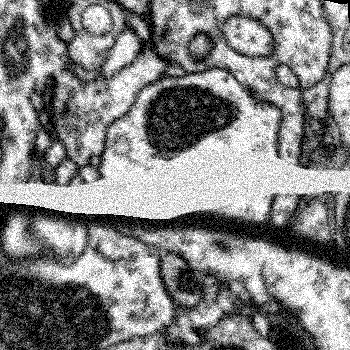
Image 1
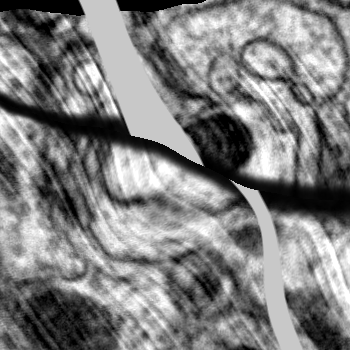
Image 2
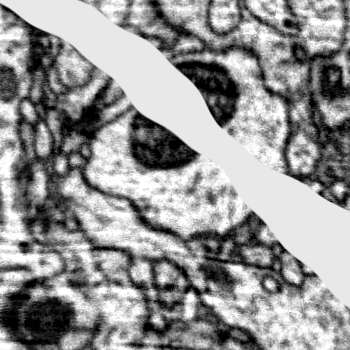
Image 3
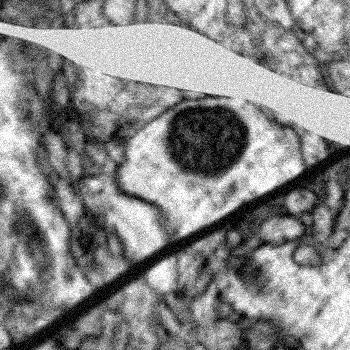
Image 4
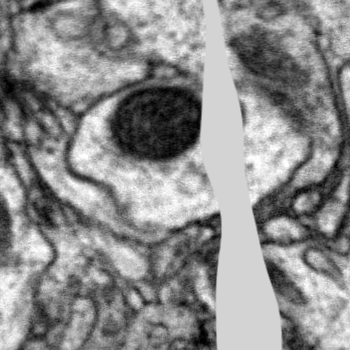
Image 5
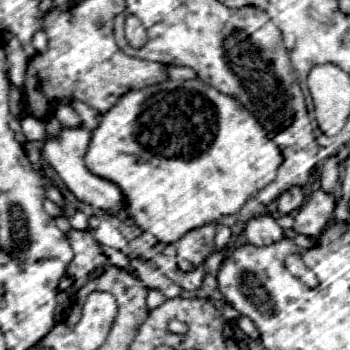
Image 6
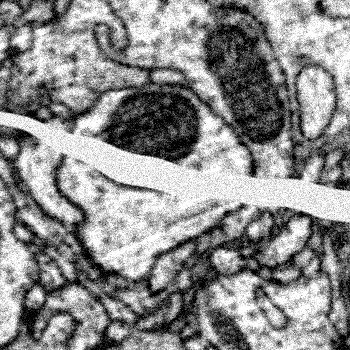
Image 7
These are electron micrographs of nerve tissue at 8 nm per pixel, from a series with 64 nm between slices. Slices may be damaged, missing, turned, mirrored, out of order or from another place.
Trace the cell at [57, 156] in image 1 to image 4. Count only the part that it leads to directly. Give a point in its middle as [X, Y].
[61, 162]

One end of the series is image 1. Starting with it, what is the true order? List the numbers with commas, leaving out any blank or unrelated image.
1, 2, 3, 4, 5, 6, 7

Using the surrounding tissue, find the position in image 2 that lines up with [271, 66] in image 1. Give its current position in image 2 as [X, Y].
[288, 87]

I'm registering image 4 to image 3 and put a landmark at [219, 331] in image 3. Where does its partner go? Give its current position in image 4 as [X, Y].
[243, 327]

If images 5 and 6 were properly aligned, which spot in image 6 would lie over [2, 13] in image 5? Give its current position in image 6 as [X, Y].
[40, 10]

